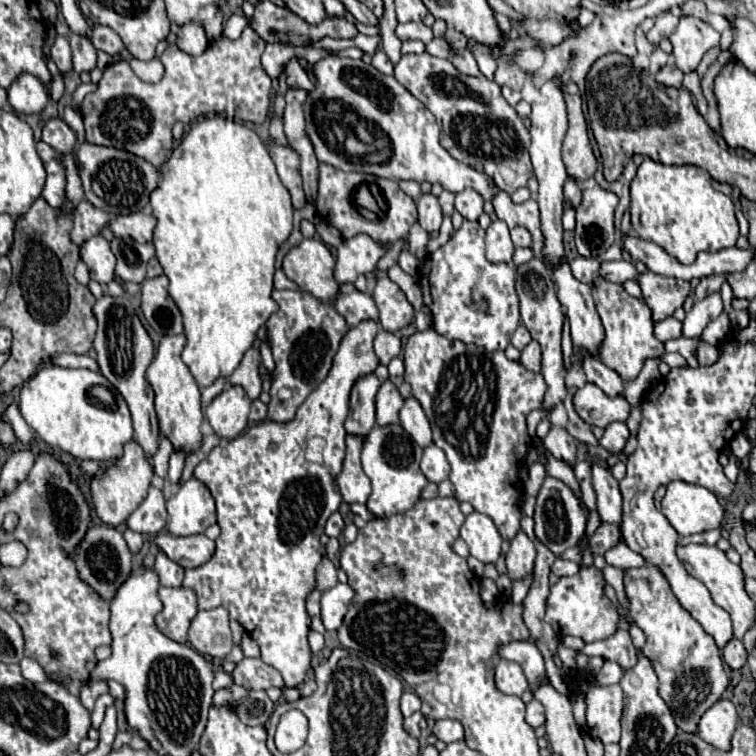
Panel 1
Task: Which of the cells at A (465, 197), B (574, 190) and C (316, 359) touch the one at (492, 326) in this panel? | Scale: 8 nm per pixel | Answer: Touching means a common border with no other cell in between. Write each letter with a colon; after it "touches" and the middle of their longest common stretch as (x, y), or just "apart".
A: touches (470, 221)
B: apart
C: apart

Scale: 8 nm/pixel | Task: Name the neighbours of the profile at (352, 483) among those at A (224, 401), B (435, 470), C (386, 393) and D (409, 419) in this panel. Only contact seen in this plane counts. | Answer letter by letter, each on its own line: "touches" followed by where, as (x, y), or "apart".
A: apart
B: apart
C: apart
D: apart

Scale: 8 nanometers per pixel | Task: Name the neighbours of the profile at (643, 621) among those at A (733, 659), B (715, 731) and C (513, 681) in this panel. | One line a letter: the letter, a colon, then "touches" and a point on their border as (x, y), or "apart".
A: touches (723, 660)
B: touches (705, 711)
C: apart

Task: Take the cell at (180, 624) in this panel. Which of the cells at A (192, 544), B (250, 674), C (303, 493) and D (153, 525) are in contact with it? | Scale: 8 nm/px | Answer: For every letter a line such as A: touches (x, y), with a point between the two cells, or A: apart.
A: apart
B: apart
C: touches (194, 594)
D: apart

